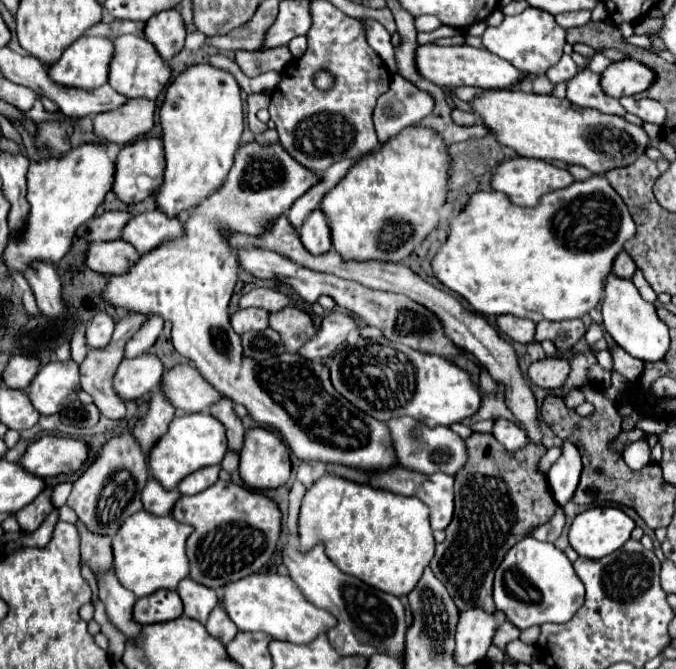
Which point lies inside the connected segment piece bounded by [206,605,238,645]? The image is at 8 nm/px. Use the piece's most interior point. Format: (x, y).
(219, 626)

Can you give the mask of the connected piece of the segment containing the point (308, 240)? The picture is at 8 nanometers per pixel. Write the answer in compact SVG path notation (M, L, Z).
M320 209L312 211L312 215L304 221L300 229L300 239L302 245L312 253L312 255L322 255L332 249L330 243L330 227L326 223L326 217Z

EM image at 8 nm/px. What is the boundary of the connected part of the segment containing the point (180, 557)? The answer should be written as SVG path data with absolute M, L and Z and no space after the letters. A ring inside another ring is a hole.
M148 511L132 515L112 541L114 567L120 583L136 597L150 595L158 589L176 589L176 585L188 577L186 539L192 535L192 527L178 523L174 517L156 517Z

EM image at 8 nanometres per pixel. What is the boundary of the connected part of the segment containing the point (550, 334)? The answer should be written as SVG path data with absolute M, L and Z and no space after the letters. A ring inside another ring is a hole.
M572 319L572 321L560 321L560 323L552 323L552 321L542 321L536 325L536 335L534 341L542 343L544 339L550 339L558 351L568 351L574 347L574 343L584 337L584 323L580 319Z

